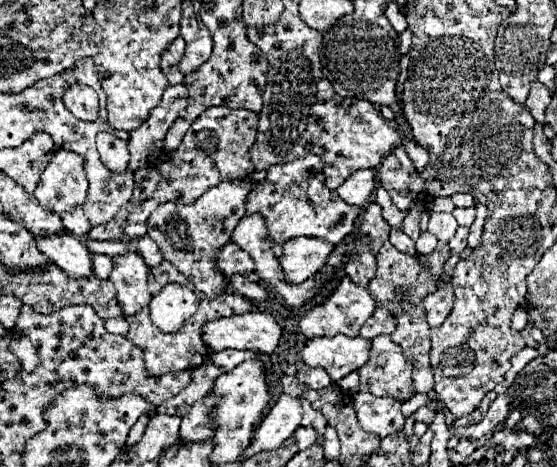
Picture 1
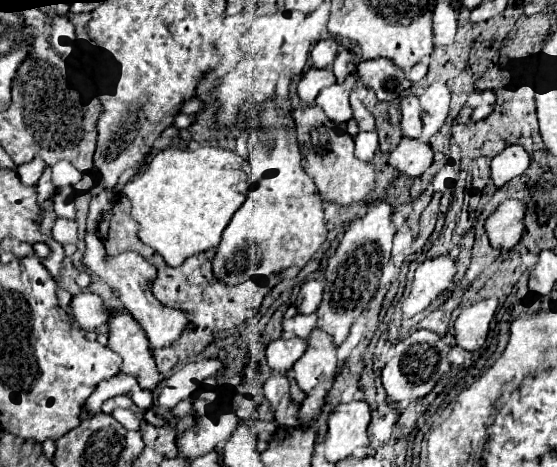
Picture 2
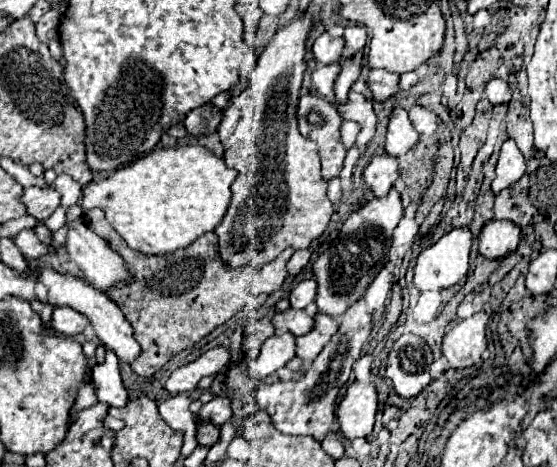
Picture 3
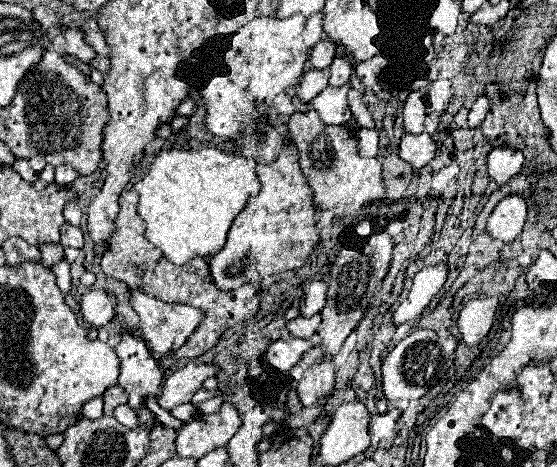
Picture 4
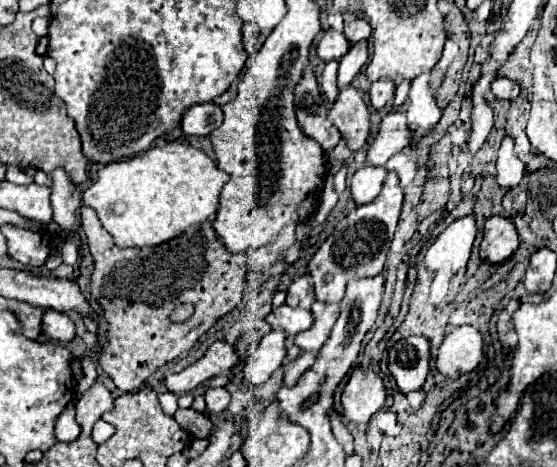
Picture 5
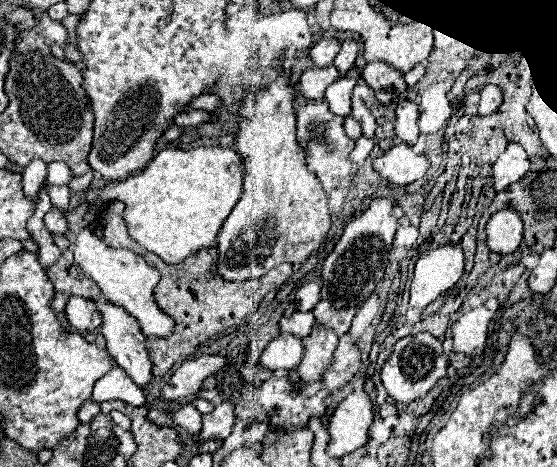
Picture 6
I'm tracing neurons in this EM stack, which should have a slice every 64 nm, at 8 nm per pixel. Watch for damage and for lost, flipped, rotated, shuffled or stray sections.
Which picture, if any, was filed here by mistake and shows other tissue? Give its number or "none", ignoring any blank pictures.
1

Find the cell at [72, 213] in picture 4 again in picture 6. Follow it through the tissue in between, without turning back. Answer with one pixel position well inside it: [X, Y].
[62, 194]

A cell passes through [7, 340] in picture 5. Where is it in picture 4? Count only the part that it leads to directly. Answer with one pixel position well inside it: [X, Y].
[14, 311]

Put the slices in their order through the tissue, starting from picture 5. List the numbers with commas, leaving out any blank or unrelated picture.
5, 3, 6, 2, 4

